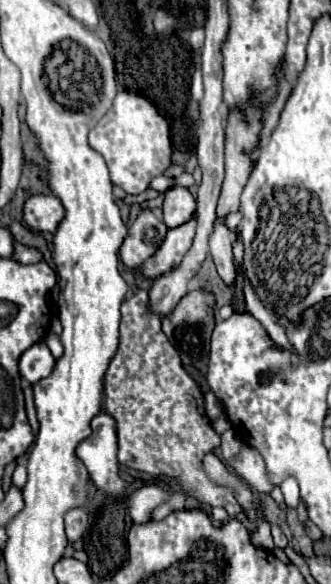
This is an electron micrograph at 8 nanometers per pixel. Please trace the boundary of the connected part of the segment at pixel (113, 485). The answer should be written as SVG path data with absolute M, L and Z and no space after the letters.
M102 407L90 421L90 427L92 435L76 447L76 455L86 465L90 479L98 489L108 495L124 495L126 483L118 477L116 461L116 421L112 421L112 415Z

